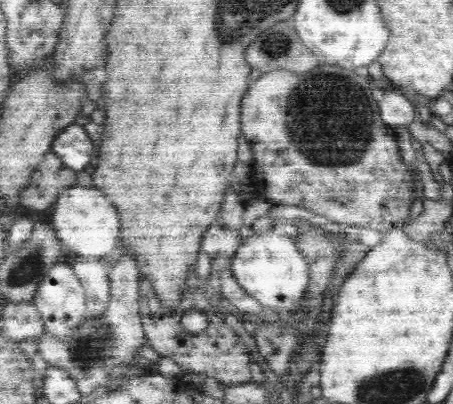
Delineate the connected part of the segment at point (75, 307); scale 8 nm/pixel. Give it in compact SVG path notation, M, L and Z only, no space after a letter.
M69 260L54 263L49 268L47 275L43 277L36 289L32 302L36 305L38 314L41 316L45 335L54 335L54 337L71 335L77 329L77 325L81 325L87 316L86 292Z

